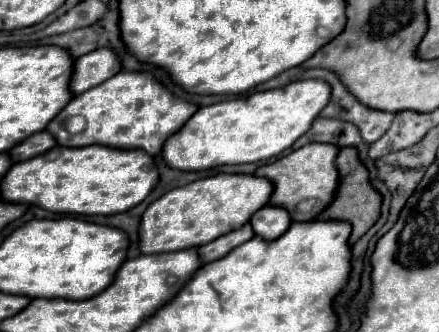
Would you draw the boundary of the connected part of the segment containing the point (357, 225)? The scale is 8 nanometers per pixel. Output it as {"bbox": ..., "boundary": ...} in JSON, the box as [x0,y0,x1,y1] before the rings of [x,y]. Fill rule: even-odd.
{"bbox":[315,148,381,246],"boundary":[[[343,148],[339,150],[335,164],[339,170],[339,186],[335,192],[333,202],[315,218],[315,220],[345,220],[351,222],[353,232],[349,236],[349,244],[353,246],[379,218],[379,208],[381,208],[381,194],[371,186],[369,182],[369,172],[367,168],[361,164],[361,160],[355,154],[355,148]]]}

